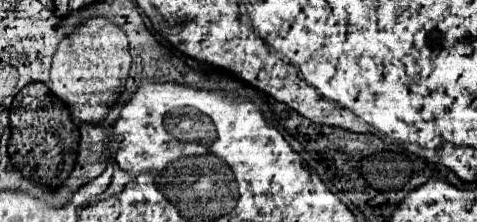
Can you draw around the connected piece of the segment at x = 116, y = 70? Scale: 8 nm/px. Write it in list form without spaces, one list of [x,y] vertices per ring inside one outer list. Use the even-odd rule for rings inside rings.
[[[90,17],[60,41],[52,59],[48,87],[72,109],[72,119],[100,123],[108,113],[108,105],[112,105],[124,89],[130,61],[128,39],[120,25],[108,17]]]

